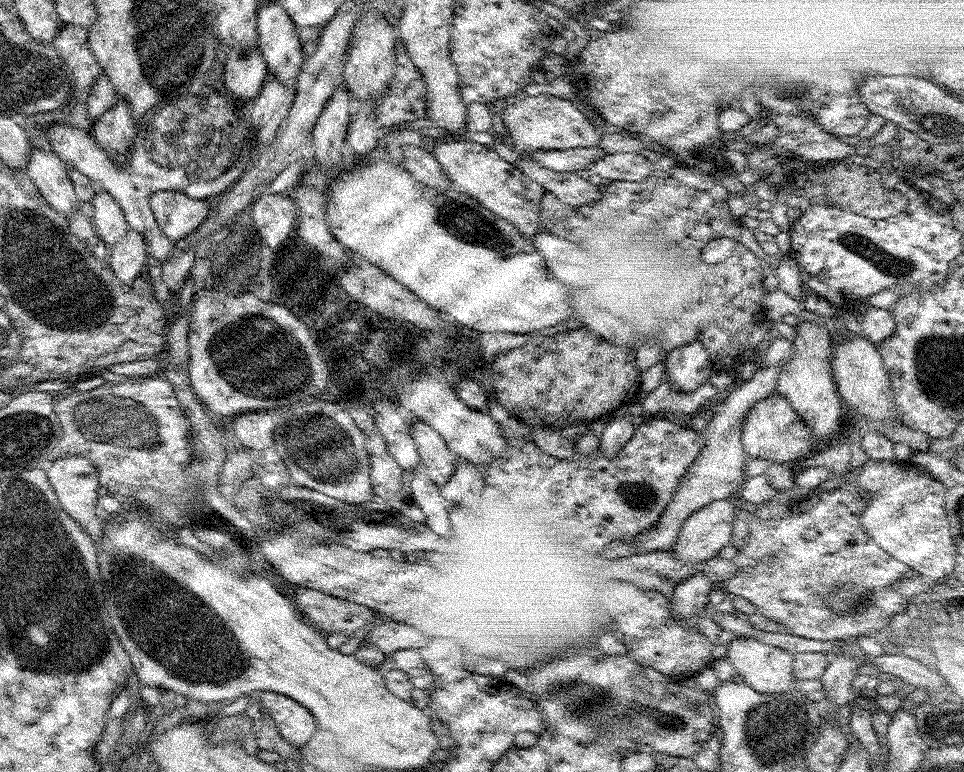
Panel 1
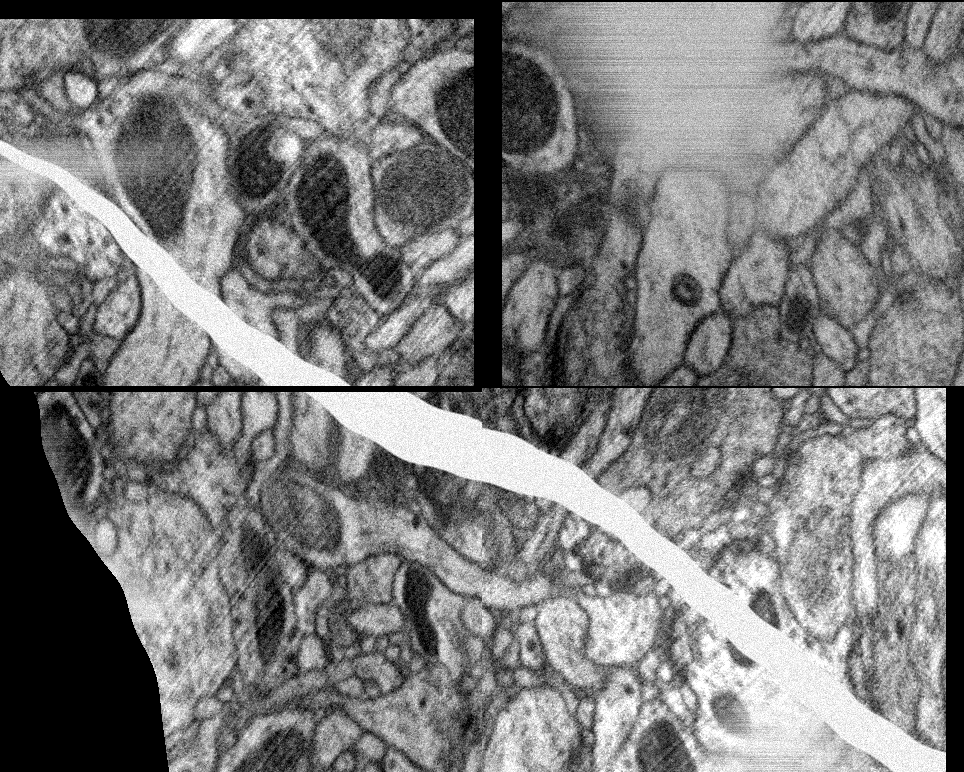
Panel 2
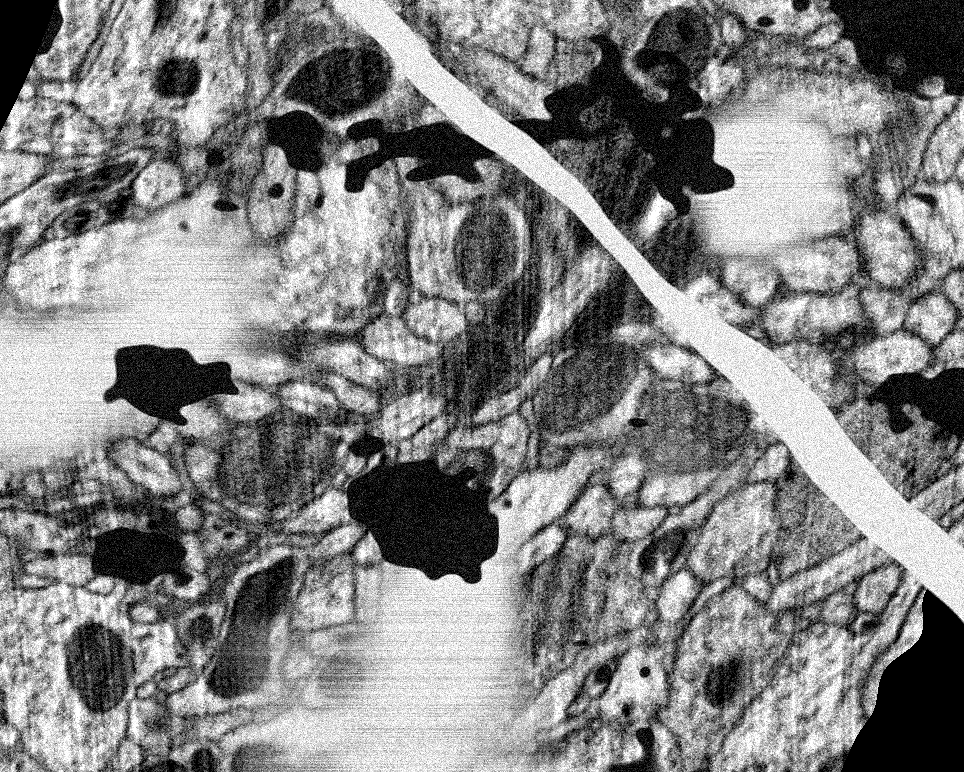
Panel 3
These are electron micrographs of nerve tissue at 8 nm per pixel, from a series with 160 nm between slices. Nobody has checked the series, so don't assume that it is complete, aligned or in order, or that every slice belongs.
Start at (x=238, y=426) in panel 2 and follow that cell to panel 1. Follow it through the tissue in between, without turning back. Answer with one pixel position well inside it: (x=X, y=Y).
(x=408, y=660)

